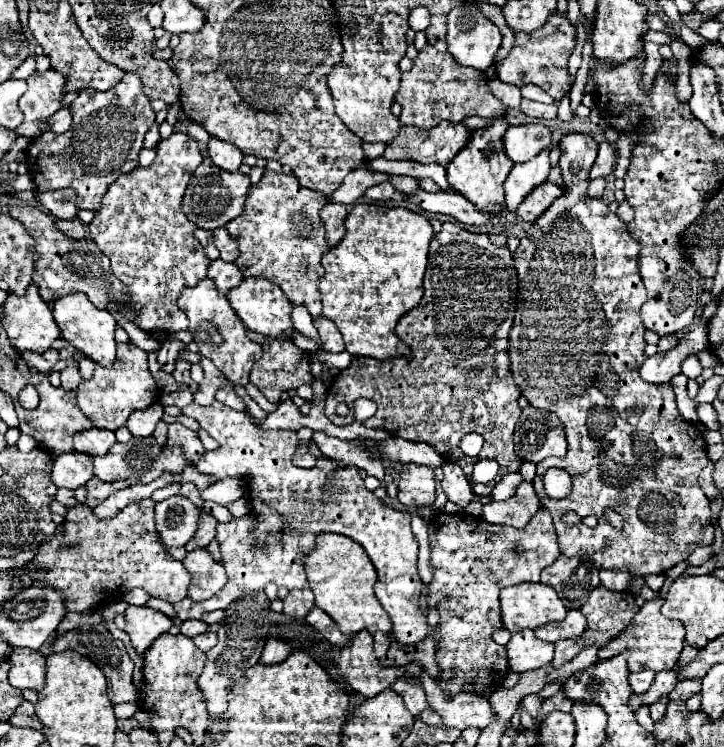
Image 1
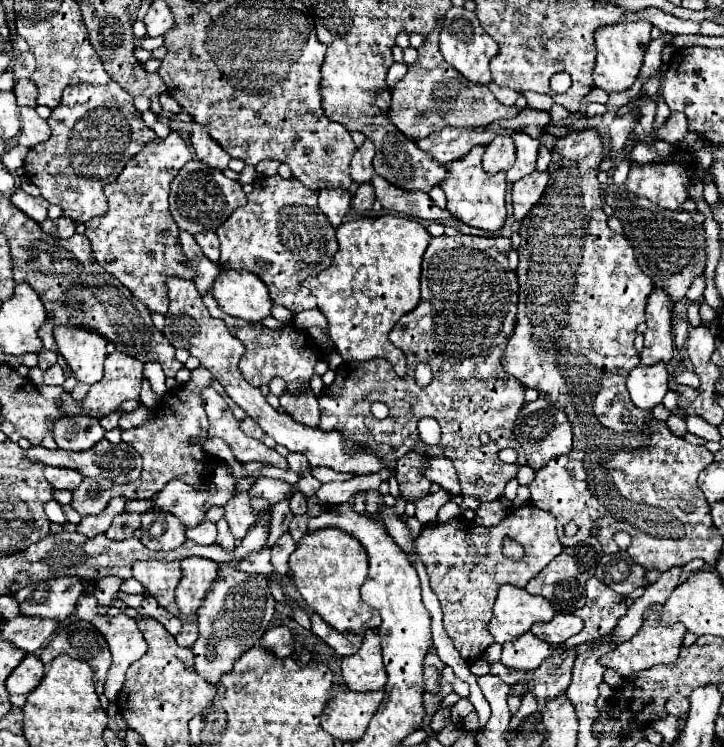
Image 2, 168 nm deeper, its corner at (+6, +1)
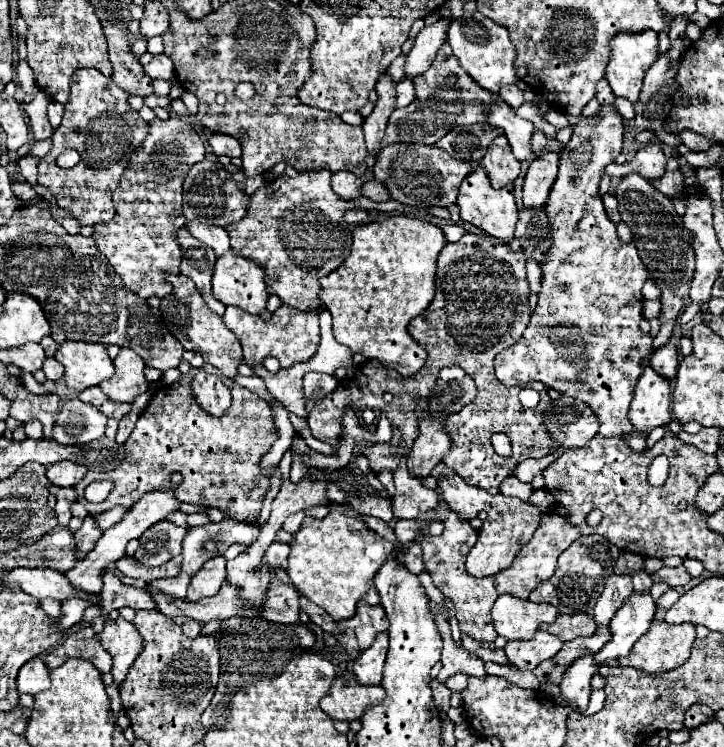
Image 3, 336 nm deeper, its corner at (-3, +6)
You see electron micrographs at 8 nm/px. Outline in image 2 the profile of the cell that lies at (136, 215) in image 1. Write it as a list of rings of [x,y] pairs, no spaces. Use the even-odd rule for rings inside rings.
[[[170,131],[166,139],[156,137],[154,141],[150,141],[146,147],[142,147],[142,151],[138,151],[138,155],[134,155],[134,159],[130,159],[130,163],[126,163],[124,171],[116,177],[116,181],[104,187],[104,195],[108,197],[108,213],[104,217],[90,219],[90,223],[86,223],[84,233],[90,241],[94,259],[104,267],[104,271],[116,277],[126,289],[130,289],[130,293],[140,299],[150,311],[162,315],[166,315],[168,311],[168,277],[194,277],[194,271],[190,271],[188,265],[182,265],[184,253],[178,243],[180,229],[168,209],[170,183],[190,159],[194,159],[192,151],[178,131]]]

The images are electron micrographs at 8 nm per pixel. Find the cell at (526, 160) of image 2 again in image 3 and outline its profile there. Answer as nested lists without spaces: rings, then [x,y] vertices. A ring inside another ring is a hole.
[[[501,98],[495,100],[495,106],[487,114],[487,122],[495,128],[501,128],[511,144],[511,150],[517,160],[527,162],[533,154],[531,150],[531,134],[533,134],[533,122],[523,120],[515,114],[515,110]]]

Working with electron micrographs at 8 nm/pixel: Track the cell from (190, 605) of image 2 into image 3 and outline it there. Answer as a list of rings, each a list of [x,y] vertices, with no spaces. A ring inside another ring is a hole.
[[[223,556],[207,560],[203,564],[203,568],[191,578],[185,600],[195,602],[195,600],[201,600],[201,598],[215,596],[219,592],[221,584],[225,582],[225,562],[227,560]]]

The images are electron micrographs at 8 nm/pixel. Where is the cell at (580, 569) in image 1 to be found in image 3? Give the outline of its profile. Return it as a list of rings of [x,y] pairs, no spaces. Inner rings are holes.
[[[581,536],[575,540],[567,552],[559,556],[555,574],[541,582],[529,596],[531,602],[547,602],[557,606],[561,614],[575,614],[575,612],[591,612],[599,594],[603,592],[603,578],[611,574],[615,566],[615,558],[619,558],[617,546],[607,542],[603,536]]]

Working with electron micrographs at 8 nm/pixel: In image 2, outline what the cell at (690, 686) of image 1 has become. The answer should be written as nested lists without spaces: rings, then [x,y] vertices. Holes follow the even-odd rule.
[[[674,693],[674,695],[670,697],[670,701],[666,703],[666,709],[668,709],[670,715],[674,715],[674,717],[678,717],[678,719],[686,719],[688,709],[690,709],[690,701],[688,701],[686,697],[682,697],[680,693]]]

